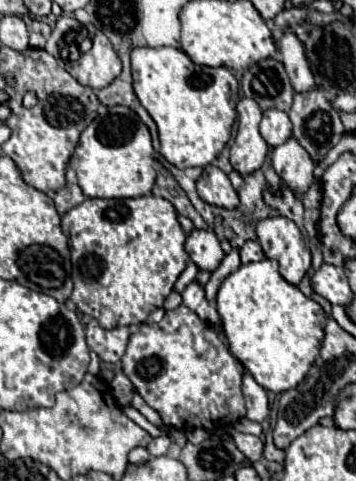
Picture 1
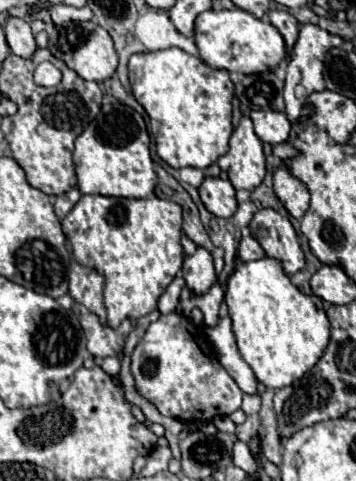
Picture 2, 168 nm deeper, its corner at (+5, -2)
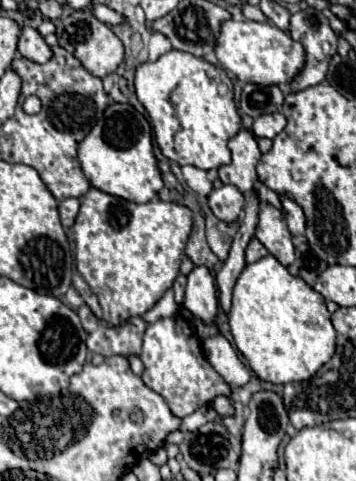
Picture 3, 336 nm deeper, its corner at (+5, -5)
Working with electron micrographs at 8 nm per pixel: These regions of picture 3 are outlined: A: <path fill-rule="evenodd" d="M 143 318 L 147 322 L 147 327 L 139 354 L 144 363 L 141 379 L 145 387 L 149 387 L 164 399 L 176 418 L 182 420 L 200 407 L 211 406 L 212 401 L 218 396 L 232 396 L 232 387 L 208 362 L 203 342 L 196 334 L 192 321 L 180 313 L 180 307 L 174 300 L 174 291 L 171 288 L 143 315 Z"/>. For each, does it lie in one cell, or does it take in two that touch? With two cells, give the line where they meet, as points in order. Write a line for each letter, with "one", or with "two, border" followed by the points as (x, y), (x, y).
A: two, border (179, 313), (158, 318), (147, 324)

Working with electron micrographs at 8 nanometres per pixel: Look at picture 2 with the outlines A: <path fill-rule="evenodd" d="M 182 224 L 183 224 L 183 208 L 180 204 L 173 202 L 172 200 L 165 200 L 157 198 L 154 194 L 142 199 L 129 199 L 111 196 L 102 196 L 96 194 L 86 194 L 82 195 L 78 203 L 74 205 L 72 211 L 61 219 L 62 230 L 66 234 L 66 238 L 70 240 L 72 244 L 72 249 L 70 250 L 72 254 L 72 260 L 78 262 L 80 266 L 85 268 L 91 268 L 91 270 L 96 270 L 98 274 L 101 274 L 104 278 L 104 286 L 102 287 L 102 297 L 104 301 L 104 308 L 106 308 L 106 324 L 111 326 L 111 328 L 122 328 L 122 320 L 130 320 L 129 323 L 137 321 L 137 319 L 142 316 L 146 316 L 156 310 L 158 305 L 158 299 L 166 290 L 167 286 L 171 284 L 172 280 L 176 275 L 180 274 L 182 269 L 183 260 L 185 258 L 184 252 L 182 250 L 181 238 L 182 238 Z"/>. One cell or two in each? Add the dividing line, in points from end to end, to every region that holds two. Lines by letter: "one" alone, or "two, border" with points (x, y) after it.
A: one

